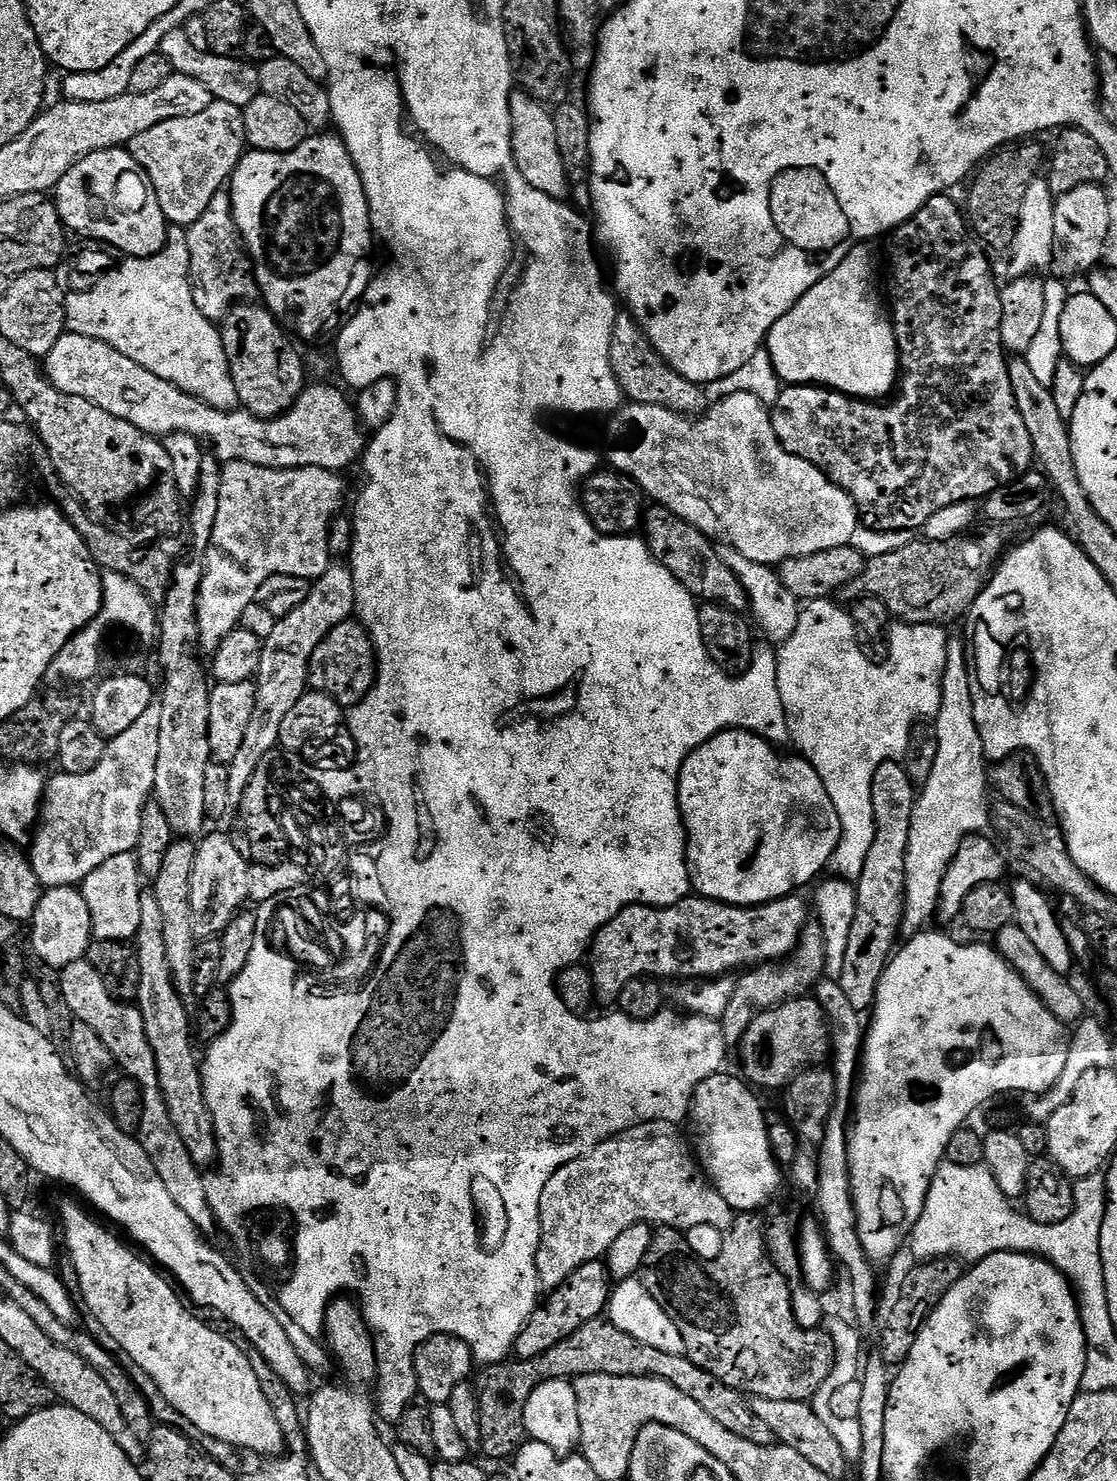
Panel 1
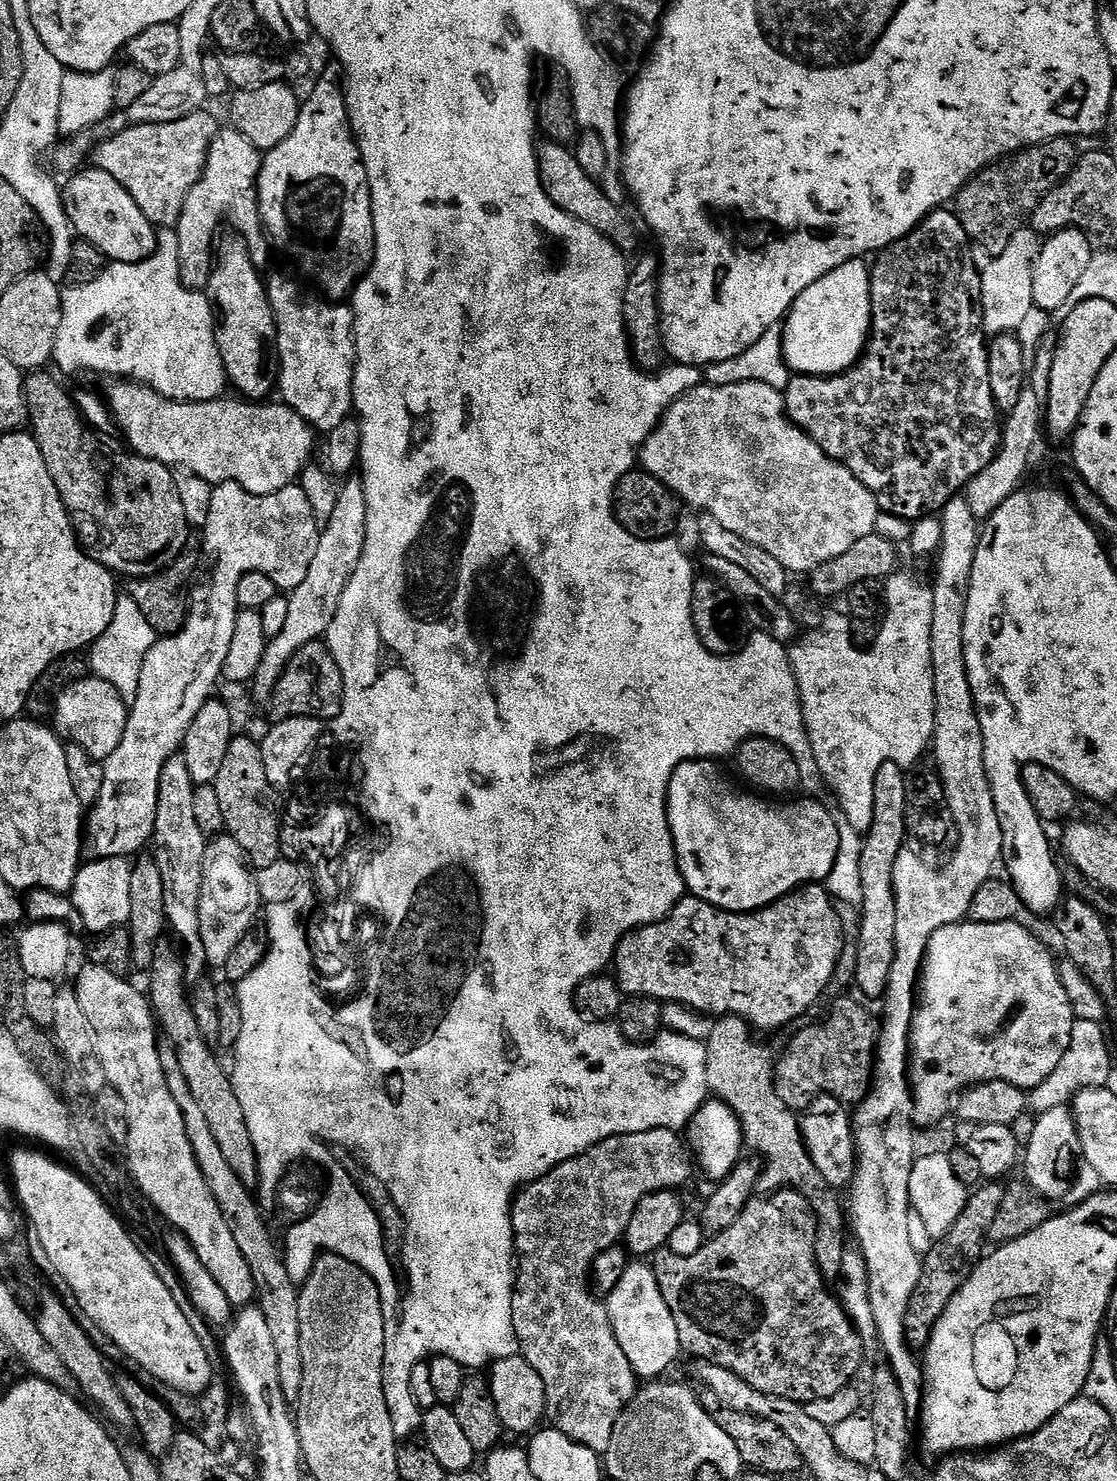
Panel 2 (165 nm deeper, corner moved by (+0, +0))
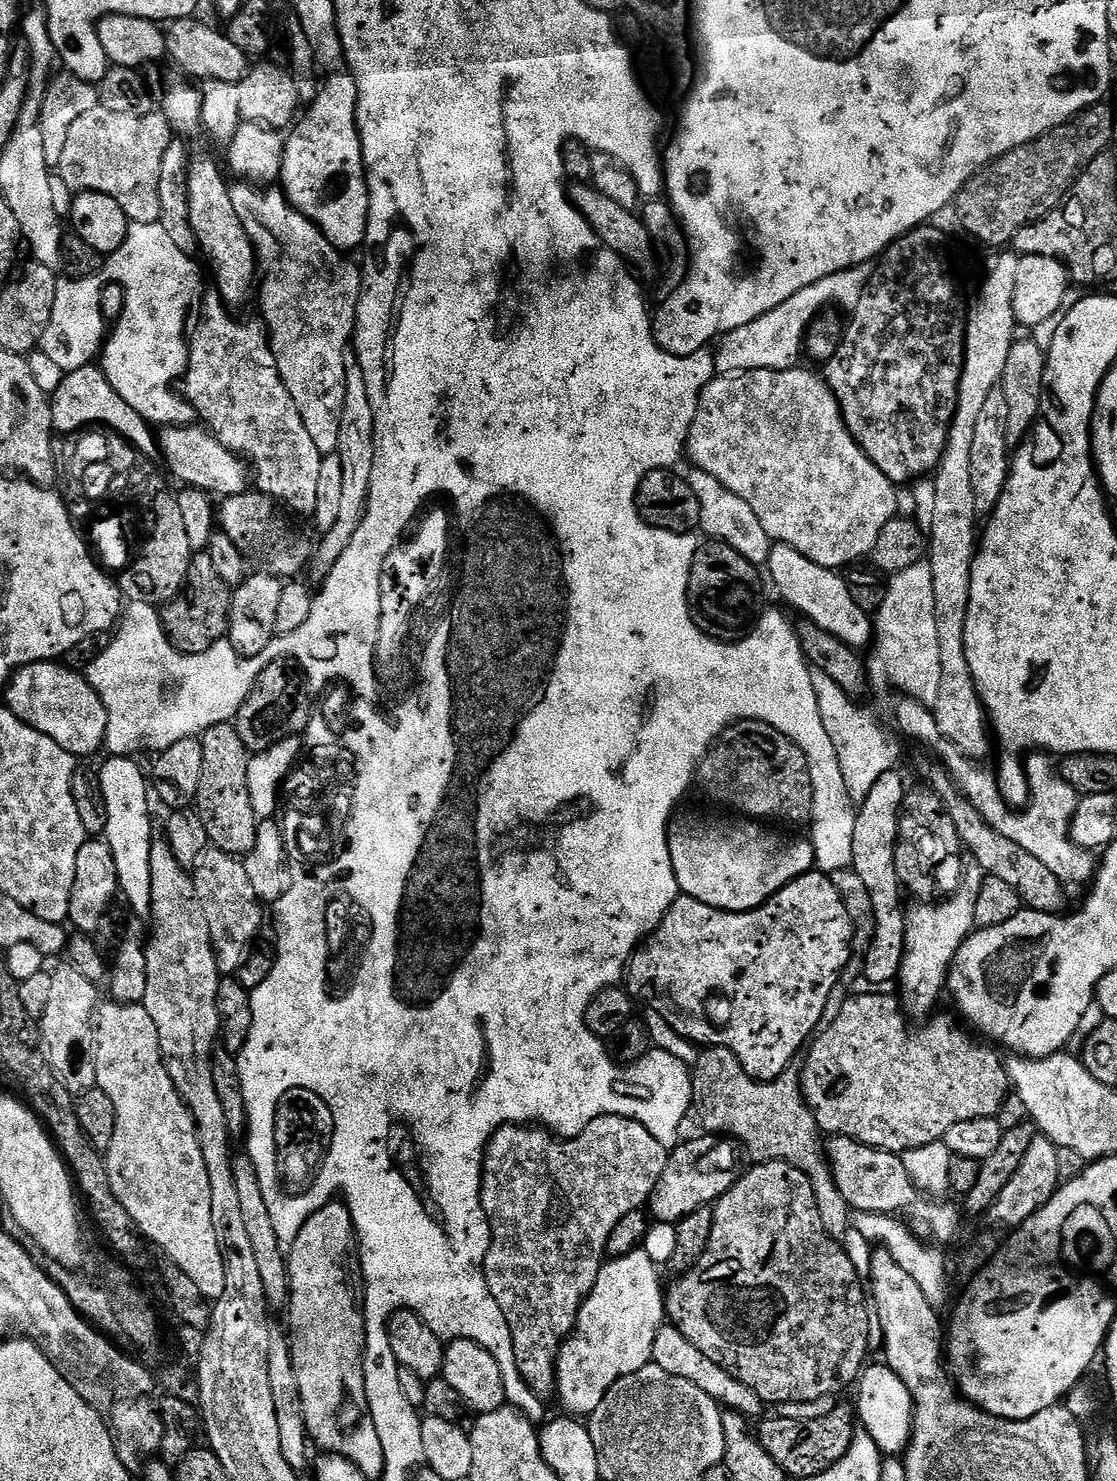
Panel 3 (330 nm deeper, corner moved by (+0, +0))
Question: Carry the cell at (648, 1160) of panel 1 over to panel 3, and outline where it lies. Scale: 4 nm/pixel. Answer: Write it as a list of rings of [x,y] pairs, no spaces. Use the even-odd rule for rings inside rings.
[[[599,1116],[594,1122],[590,1122],[590,1126],[586,1126],[586,1130],[582,1130],[580,1136],[571,1138],[557,1139],[547,1130],[519,1124],[508,1124],[504,1128],[499,1128],[492,1135],[492,1141],[484,1150],[484,1178],[480,1182],[480,1201],[492,1231],[492,1241],[484,1259],[484,1277],[490,1286],[490,1294],[494,1298],[494,1302],[498,1302],[498,1306],[502,1306],[506,1326],[510,1326],[510,1338],[514,1342],[514,1358],[518,1362],[518,1370],[534,1394],[548,1398],[548,1395],[551,1397],[555,1393],[556,1356],[560,1352],[560,1347],[576,1328],[576,1319],[584,1304],[584,1299],[594,1290],[594,1282],[598,1282],[598,1274],[606,1260],[610,1234],[613,1232],[614,1226],[618,1226],[618,1222],[622,1222],[622,1218],[626,1218],[626,1214],[643,1209],[647,1205],[654,1186],[658,1186],[658,1178],[662,1178],[662,1174],[666,1170],[668,1153],[669,1149],[665,1143],[652,1134],[645,1123],[639,1119],[631,1120],[625,1116]]]

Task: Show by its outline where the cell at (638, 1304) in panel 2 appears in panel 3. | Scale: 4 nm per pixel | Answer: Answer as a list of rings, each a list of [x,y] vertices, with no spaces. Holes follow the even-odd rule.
[[[637,1250],[609,1259],[601,1267],[598,1282],[594,1282],[594,1290],[584,1299],[580,1313],[576,1319],[576,1328],[565,1340],[556,1356],[556,1391],[560,1396],[560,1404],[565,1413],[576,1418],[587,1418],[602,1402],[608,1388],[614,1386],[622,1378],[642,1370],[652,1363],[654,1340],[658,1338],[658,1330],[666,1324],[666,1292],[660,1288],[658,1266],[643,1250]]]

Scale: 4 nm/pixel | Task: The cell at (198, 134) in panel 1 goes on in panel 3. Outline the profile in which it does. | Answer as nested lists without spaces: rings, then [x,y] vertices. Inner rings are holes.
[[[98,107],[82,114],[82,118],[70,126],[70,135],[66,137],[66,147],[62,150],[62,162],[58,169],[59,183],[67,186],[69,192],[97,192],[106,194],[122,206],[129,221],[157,223],[160,219],[162,202],[158,202],[158,178],[162,168],[162,154],[166,154],[166,146],[174,142],[174,133],[168,120],[159,111],[153,110],[147,116],[131,116],[130,114],[114,114],[114,110]]]

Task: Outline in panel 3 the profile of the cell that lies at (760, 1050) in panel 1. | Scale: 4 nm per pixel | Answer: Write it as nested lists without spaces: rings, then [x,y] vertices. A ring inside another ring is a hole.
[[[895,995],[852,996],[846,1000],[848,1001],[841,1006],[840,1013],[833,1018],[832,1025],[828,1029],[825,1027],[811,1041],[810,1047],[807,1049],[807,1052],[809,1051],[808,1057],[806,1057],[806,1052],[806,1055],[803,1057],[803,1060],[805,1059],[804,1064],[802,1063],[800,1068],[800,1088],[804,1091],[804,1101],[814,1114],[816,1124],[820,1127],[821,1133],[854,1138],[866,1146],[877,1148],[883,1152],[903,1154],[914,1150],[918,1146],[926,1146],[927,1144],[943,1141],[946,1130],[950,1130],[950,1126],[954,1126],[958,1122],[966,1122],[970,1118],[999,1117],[1000,1107],[1003,1106],[1004,1099],[1010,1094],[1010,1081],[1005,1061],[1003,1059],[1000,1061],[999,1054],[1001,1055],[1001,1053],[995,1047],[989,1046],[979,1039],[976,1039],[977,1041],[971,1040],[960,1029],[961,1021],[955,1015],[952,1015],[953,1017],[940,1016],[941,1014],[933,1015],[927,1023],[923,1026],[916,1026],[916,1029],[911,1032],[908,1029],[908,1024],[910,1025],[909,1017],[904,1015],[904,1009],[900,1007],[900,1001]]]

